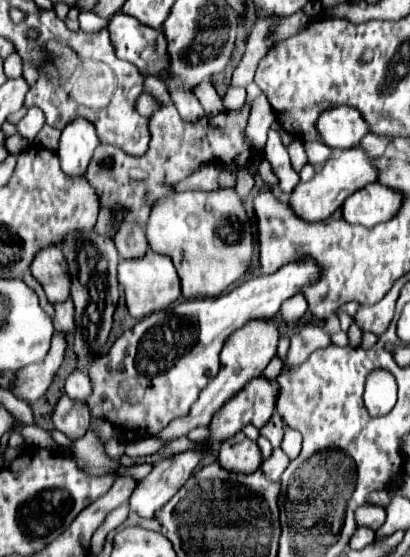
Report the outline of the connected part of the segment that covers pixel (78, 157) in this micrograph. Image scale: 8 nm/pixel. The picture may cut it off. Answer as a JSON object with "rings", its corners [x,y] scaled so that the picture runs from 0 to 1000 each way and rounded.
{"rings":[[[183,214],[149,235],[144,253],[144,289],[149,303],[163,314],[207,314],[207,303],[227,282],[232,264],[241,260],[241,250],[227,235],[227,221],[212,214]]]}

